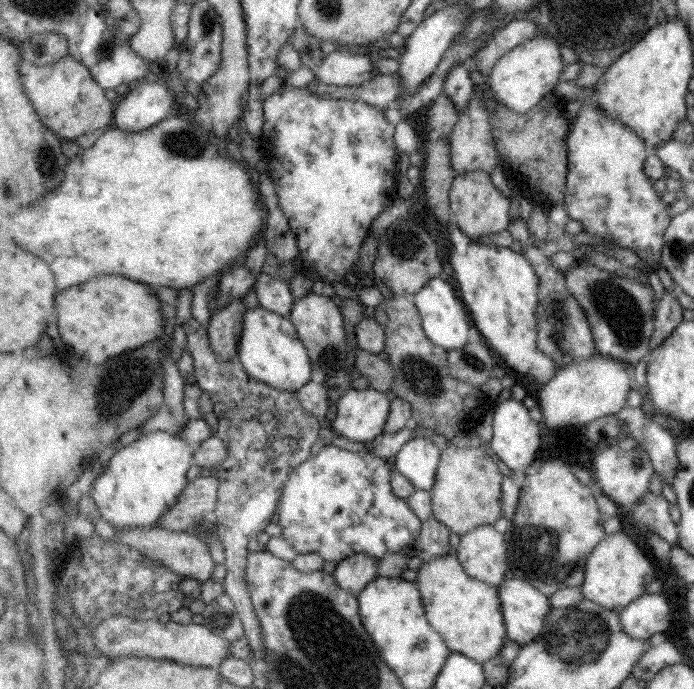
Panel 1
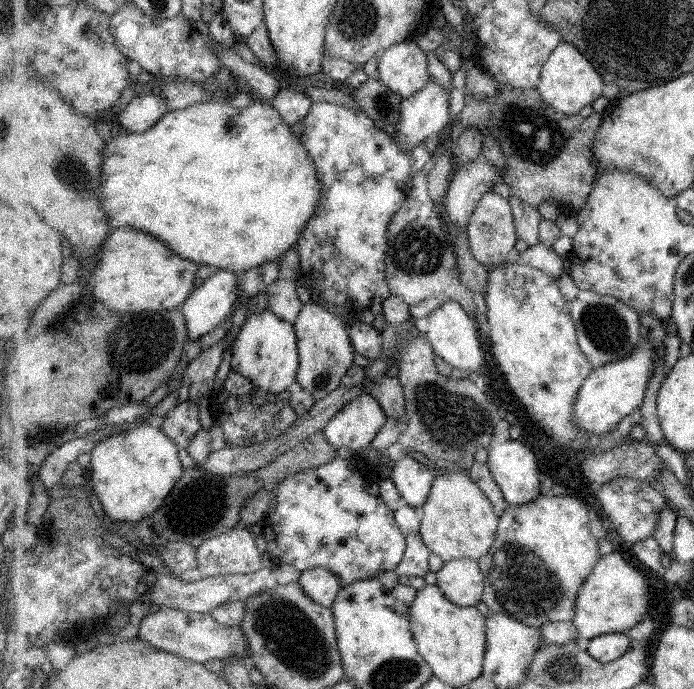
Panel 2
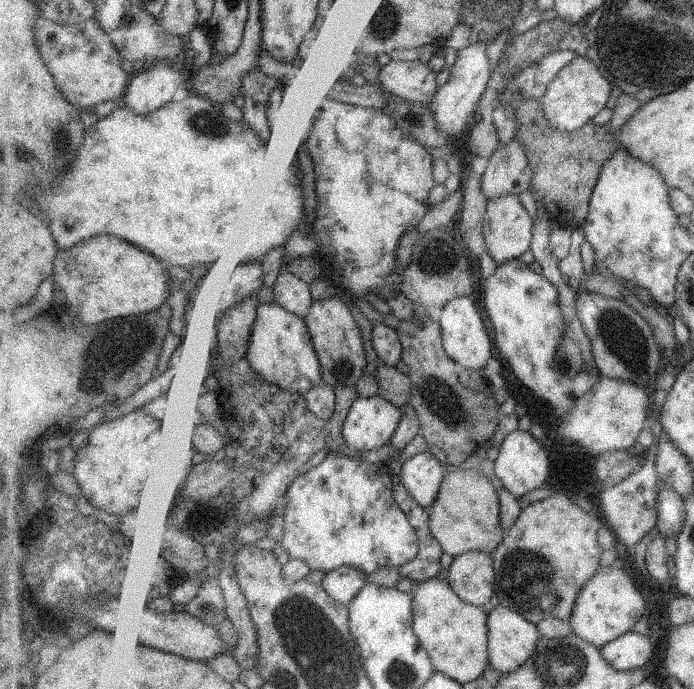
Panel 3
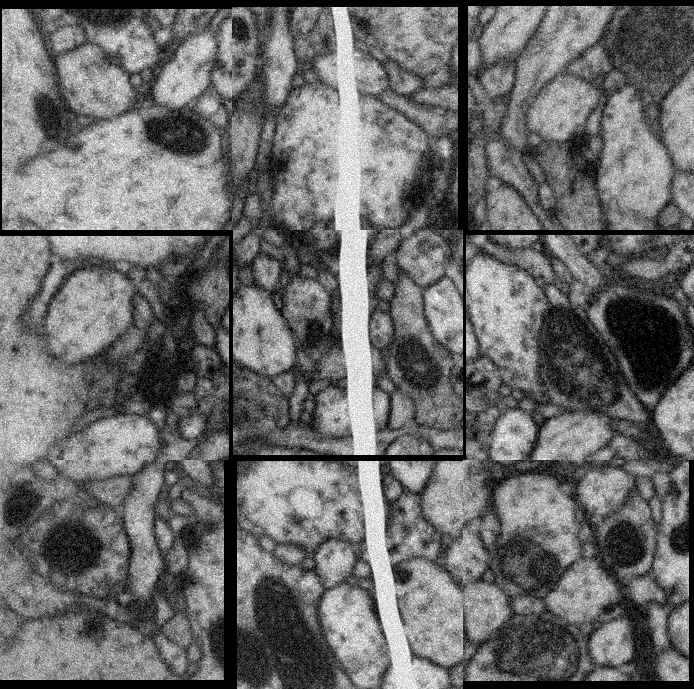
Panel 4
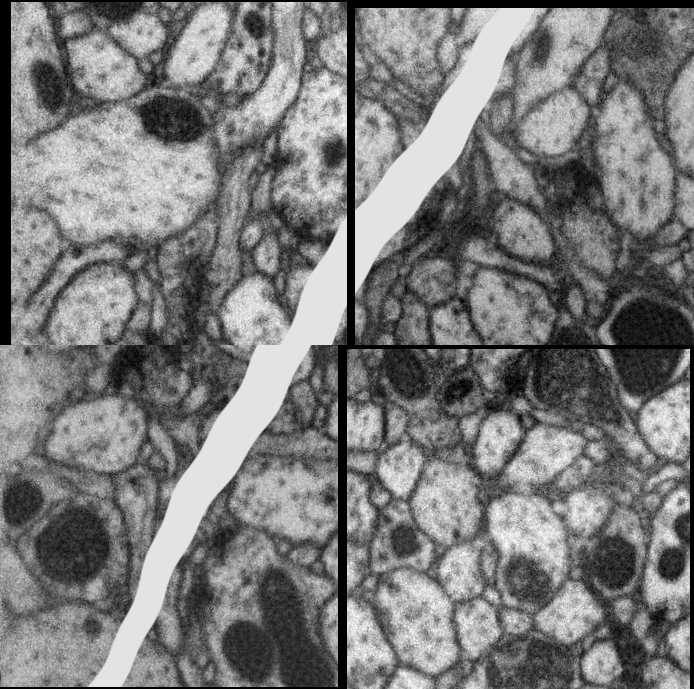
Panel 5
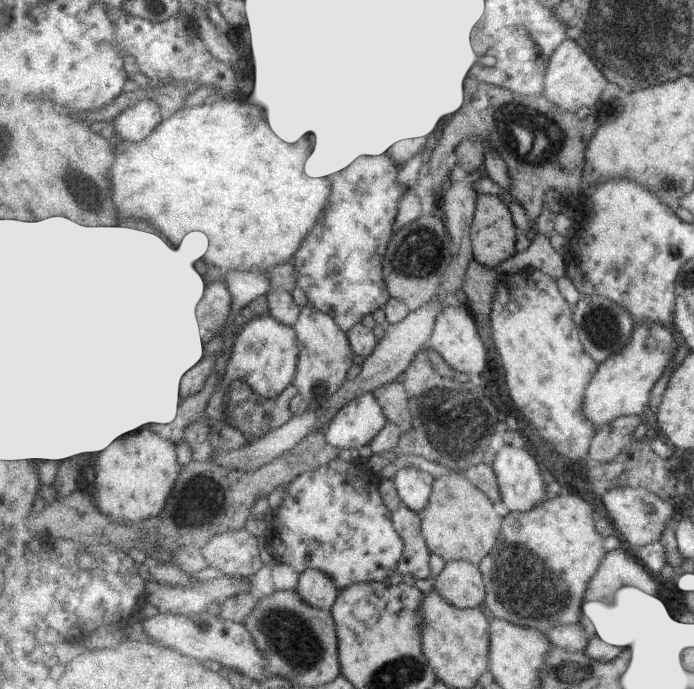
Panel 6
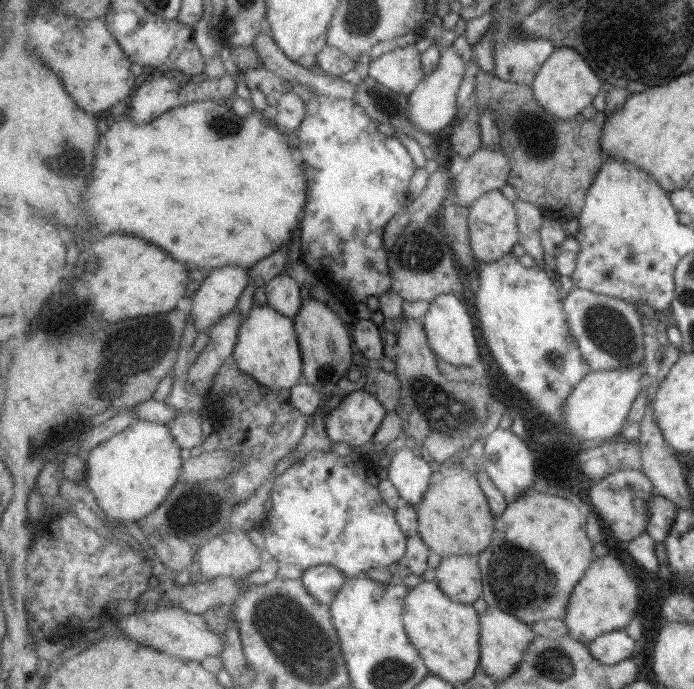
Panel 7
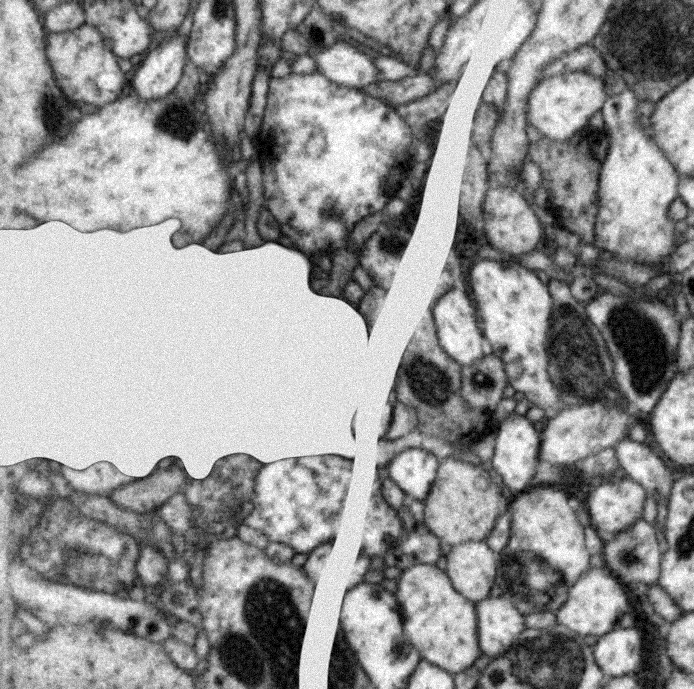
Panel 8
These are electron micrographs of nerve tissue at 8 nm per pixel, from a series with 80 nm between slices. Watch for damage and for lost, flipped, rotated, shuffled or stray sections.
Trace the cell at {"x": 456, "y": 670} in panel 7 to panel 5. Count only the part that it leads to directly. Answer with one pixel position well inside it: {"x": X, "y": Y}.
{"x": 419, "y": 613}

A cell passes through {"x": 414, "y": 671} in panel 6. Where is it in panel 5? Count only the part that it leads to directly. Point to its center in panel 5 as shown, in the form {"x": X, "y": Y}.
{"x": 356, "y": 637}

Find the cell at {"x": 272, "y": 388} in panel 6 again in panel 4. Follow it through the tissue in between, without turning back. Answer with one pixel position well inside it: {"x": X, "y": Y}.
{"x": 252, "y": 328}

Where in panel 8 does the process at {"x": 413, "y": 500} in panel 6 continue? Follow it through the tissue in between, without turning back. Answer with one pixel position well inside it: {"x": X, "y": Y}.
{"x": 415, "y": 470}

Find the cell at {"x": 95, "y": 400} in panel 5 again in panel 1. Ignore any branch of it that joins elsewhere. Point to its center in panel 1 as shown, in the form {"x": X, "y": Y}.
{"x": 145, "y": 478}

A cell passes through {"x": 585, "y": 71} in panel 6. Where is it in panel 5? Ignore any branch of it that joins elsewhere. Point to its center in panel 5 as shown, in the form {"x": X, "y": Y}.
{"x": 556, "y": 125}

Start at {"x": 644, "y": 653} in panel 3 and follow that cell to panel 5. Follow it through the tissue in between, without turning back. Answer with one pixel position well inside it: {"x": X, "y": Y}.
{"x": 603, "y": 663}

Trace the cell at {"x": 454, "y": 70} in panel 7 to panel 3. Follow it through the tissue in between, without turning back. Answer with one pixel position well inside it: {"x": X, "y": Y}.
{"x": 455, "y": 103}

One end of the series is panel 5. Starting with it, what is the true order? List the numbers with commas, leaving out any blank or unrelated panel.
5, 4, 8, 1, 3, 7, 2, 6

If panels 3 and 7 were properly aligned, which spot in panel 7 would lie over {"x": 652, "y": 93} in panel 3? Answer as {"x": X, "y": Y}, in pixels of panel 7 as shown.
{"x": 640, "y": 89}

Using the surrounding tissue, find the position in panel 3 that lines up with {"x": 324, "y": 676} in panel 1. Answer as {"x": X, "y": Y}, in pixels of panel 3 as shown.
{"x": 306, "y": 678}

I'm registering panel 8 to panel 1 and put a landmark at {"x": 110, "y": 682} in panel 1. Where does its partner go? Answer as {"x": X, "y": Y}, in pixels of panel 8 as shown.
{"x": 59, "y": 650}

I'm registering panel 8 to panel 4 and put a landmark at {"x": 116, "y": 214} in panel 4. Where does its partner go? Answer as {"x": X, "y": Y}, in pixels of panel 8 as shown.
{"x": 108, "y": 200}

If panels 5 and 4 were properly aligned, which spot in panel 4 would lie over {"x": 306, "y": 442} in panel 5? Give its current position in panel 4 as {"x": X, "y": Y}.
{"x": 286, "y": 433}

